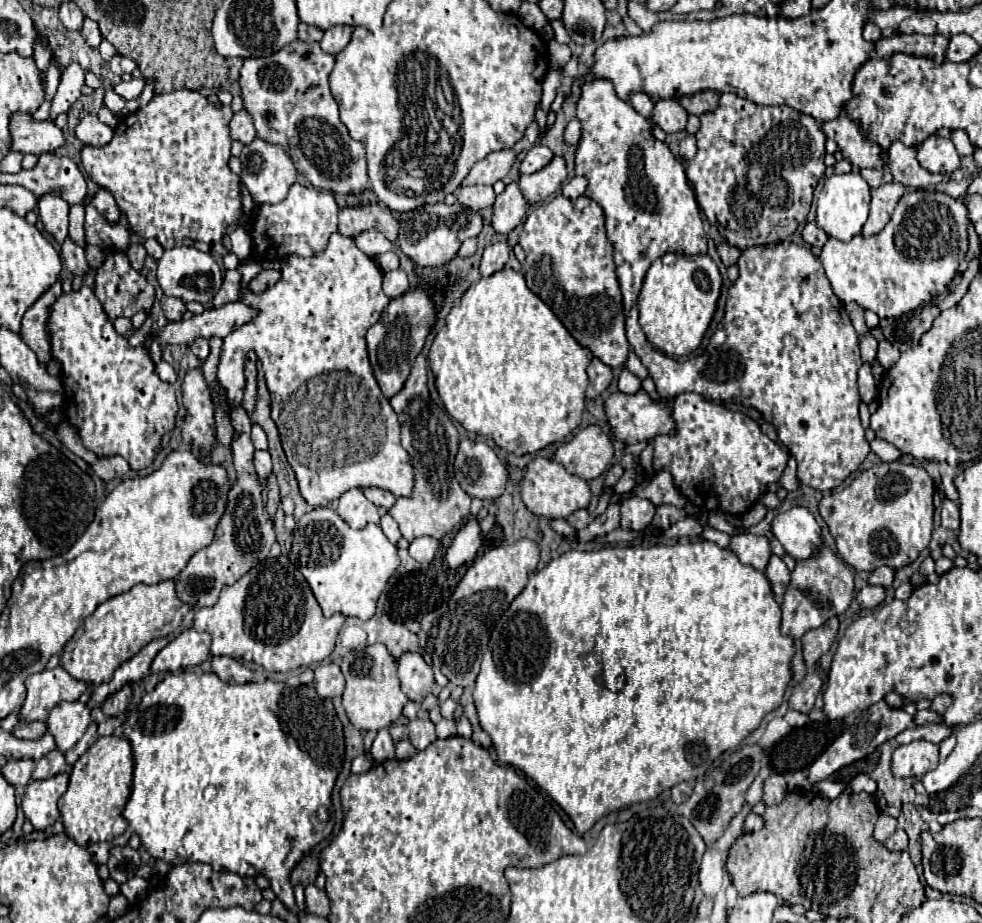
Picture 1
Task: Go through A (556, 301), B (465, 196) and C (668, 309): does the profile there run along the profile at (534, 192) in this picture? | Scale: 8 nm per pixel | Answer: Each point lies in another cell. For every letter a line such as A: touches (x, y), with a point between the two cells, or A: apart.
A: touches (549, 198)
B: apart
C: apart

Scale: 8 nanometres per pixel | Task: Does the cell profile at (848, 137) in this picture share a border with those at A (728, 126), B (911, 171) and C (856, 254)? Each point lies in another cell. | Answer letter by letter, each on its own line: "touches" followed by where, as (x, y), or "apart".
A: touches (822, 130)
B: touches (884, 158)
C: apart

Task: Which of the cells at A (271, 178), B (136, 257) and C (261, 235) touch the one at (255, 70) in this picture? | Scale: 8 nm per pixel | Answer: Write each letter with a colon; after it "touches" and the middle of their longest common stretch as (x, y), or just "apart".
A: touches (283, 149)
B: apart
C: touches (320, 189)

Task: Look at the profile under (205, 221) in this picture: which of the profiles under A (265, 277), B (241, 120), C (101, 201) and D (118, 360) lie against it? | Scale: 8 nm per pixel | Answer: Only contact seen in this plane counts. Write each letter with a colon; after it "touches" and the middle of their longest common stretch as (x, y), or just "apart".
A: apart
B: touches (229, 128)
C: touches (113, 198)
D: apart

